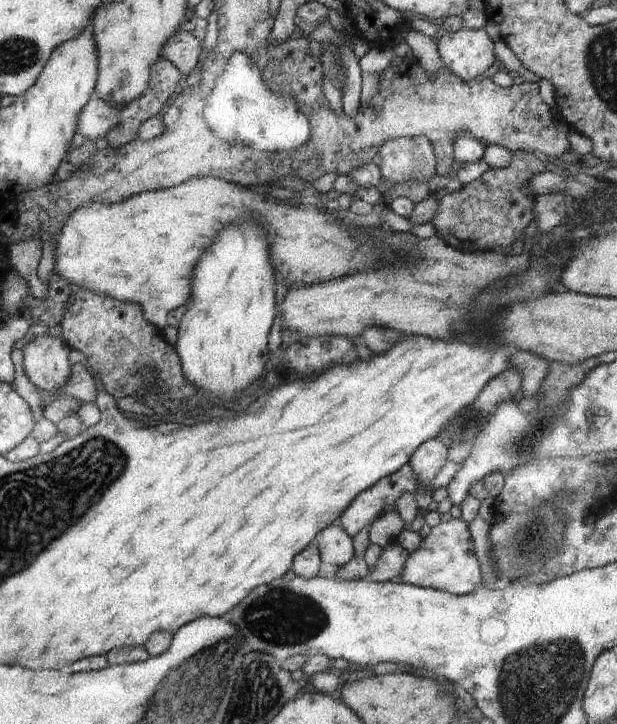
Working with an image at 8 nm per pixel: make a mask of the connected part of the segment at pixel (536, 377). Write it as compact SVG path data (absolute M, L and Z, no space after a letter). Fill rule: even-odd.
M513 350L510 356L511 366L523 377L520 389L524 390L524 397L535 396L540 391L540 386L543 386L550 362L529 351Z

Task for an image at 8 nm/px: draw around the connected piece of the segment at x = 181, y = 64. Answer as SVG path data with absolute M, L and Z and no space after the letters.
M178 29L164 44L160 55L161 59L169 61L185 79L200 65L198 61L200 53L201 46L198 39L190 31Z

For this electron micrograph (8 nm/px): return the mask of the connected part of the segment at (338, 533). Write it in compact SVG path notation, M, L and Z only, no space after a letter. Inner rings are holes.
M337 523L322 530L314 543L319 551L321 560L334 566L345 566L354 558L353 538Z

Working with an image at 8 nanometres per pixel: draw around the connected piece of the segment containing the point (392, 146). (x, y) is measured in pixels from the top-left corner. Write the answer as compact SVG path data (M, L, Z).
M423 135L389 139L375 151L375 159L385 186L402 181L428 184L428 180L437 174L435 152Z

